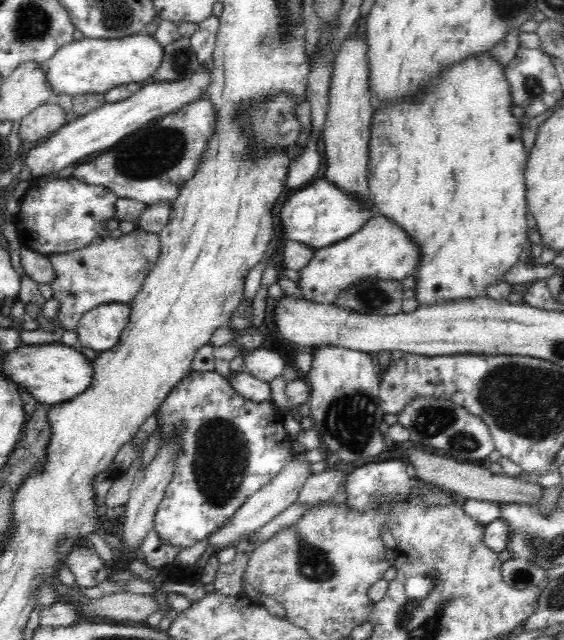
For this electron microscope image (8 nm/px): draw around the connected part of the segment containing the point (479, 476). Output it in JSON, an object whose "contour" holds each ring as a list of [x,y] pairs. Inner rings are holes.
{"contour":[[[403,445],[404,455],[407,456],[405,463],[413,465],[419,481],[434,484],[439,488],[447,489],[453,494],[463,496],[466,499],[479,501],[491,501],[497,503],[526,503],[538,505],[543,497],[543,489],[537,481],[525,481],[522,477],[510,477],[507,474],[492,473],[489,468],[475,466],[474,464],[459,463],[456,459],[437,454],[427,453],[423,449],[415,448],[415,445]]]}

